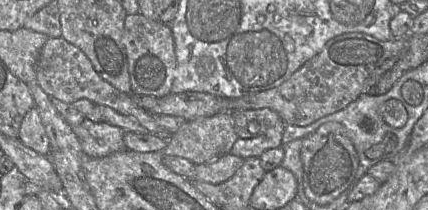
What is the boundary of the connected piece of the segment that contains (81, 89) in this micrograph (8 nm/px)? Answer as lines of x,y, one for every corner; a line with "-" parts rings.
49,37
42,46
36,61
36,81
49,97
55,97
65,103
72,104
79,99
88,99
95,105
106,105
124,115
132,116
144,126
151,134
168,136
155,121
155,115
138,106
132,99
131,94
116,89
110,83
100,77
95,71
88,57
75,45
60,37

